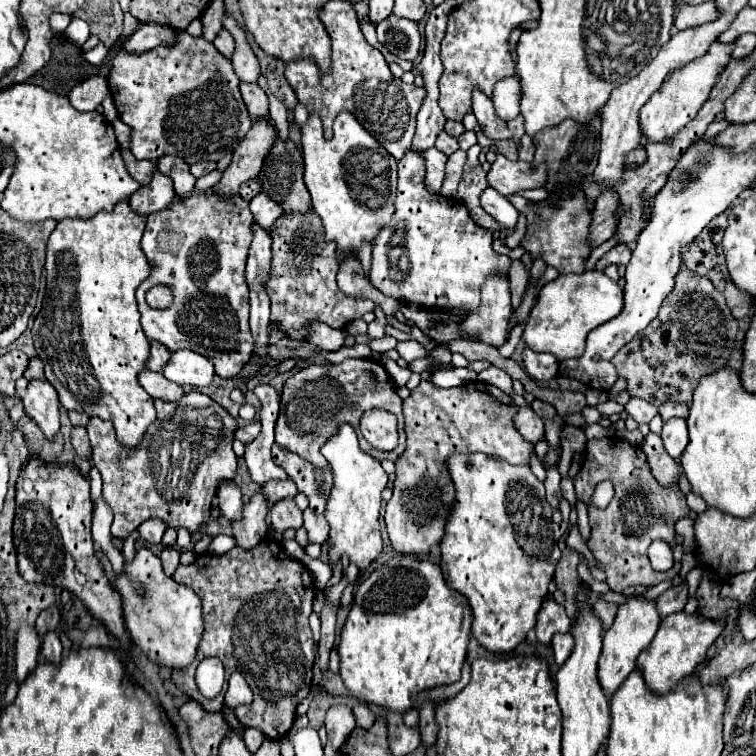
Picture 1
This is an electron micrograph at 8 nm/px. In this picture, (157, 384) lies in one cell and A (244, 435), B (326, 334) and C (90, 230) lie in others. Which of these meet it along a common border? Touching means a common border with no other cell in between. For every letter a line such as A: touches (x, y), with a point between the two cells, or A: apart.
A: apart
B: apart
C: touches (142, 386)

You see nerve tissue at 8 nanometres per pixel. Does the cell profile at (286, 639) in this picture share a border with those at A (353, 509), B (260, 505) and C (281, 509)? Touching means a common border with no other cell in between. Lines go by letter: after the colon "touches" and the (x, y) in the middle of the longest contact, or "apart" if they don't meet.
A: apart
B: touches (252, 548)
C: touches (273, 539)

